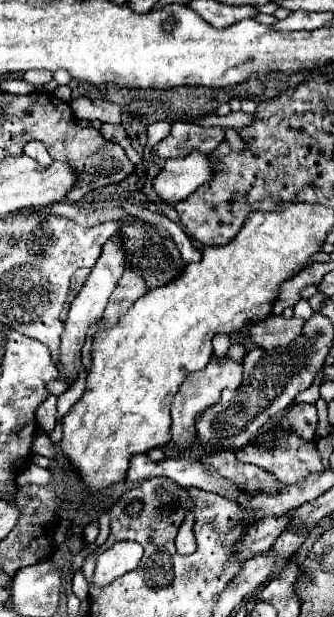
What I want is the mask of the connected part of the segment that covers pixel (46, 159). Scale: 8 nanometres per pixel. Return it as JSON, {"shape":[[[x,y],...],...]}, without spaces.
{"shape":[[[30,141],[30,143],[24,147],[24,153],[26,153],[28,157],[32,157],[34,161],[38,161],[38,167],[40,167],[40,169],[46,169],[46,165],[52,163],[52,157],[48,155],[46,147],[44,147],[42,143],[38,143],[38,141]]]}

